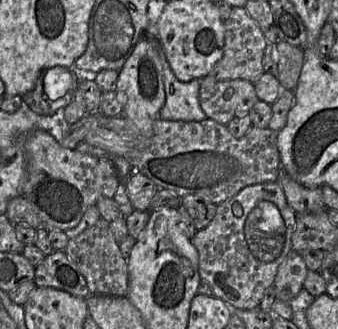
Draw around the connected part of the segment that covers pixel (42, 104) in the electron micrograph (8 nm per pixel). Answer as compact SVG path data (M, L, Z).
M73 68L73 72L72 69L68 69L68 71L74 77L72 77L71 88L63 96L56 100L51 100L43 91L41 79L38 79L34 89L21 96L22 102L39 115L49 116L56 112L61 113L62 109L70 103L74 91L78 88L78 71L80 70Z

